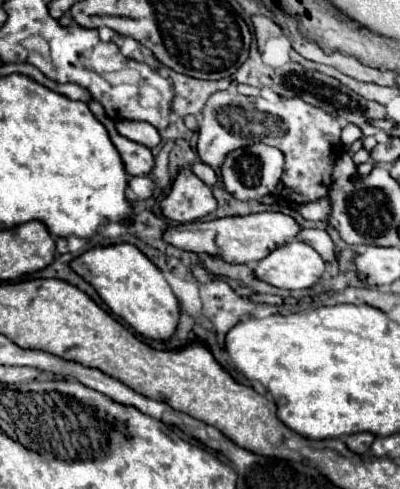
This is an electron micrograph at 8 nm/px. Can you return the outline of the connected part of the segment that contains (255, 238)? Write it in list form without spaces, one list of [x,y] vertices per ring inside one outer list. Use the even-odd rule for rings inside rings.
[[[266,211],[266,213],[244,215],[244,217],[224,217],[216,221],[204,221],[204,223],[170,225],[168,231],[164,233],[164,241],[192,253],[220,255],[228,263],[256,263],[266,255],[270,255],[276,247],[296,239],[298,231],[300,225],[296,223],[294,217],[278,211]]]

